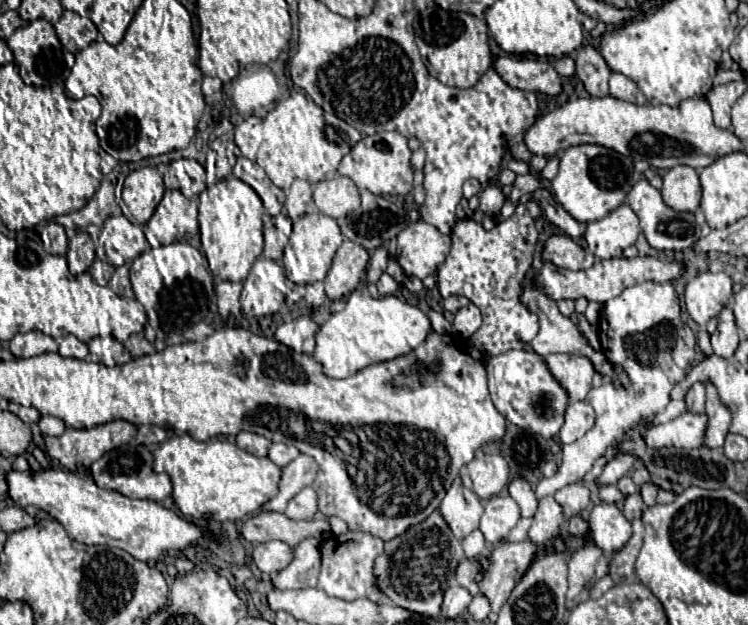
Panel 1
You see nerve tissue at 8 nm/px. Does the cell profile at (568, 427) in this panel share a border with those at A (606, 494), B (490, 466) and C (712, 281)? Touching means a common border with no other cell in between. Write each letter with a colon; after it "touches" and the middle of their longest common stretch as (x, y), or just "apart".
A: apart
B: apart
C: apart

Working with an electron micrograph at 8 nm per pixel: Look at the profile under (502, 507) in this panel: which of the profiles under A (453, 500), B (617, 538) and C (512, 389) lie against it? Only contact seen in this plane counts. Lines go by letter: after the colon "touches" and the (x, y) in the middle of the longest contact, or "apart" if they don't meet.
A: touches (482, 514)
B: apart
C: apart

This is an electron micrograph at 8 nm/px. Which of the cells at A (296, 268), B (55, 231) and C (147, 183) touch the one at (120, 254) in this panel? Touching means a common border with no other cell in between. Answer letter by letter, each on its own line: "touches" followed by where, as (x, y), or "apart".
A: apart
B: apart
C: touches (132, 222)

